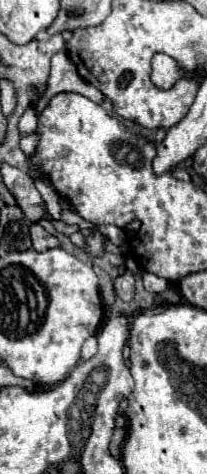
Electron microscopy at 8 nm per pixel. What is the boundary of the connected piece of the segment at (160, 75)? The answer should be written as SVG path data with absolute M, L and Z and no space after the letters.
M154 55L152 57L152 83L160 89L172 87L182 77L180 69L168 55Z

